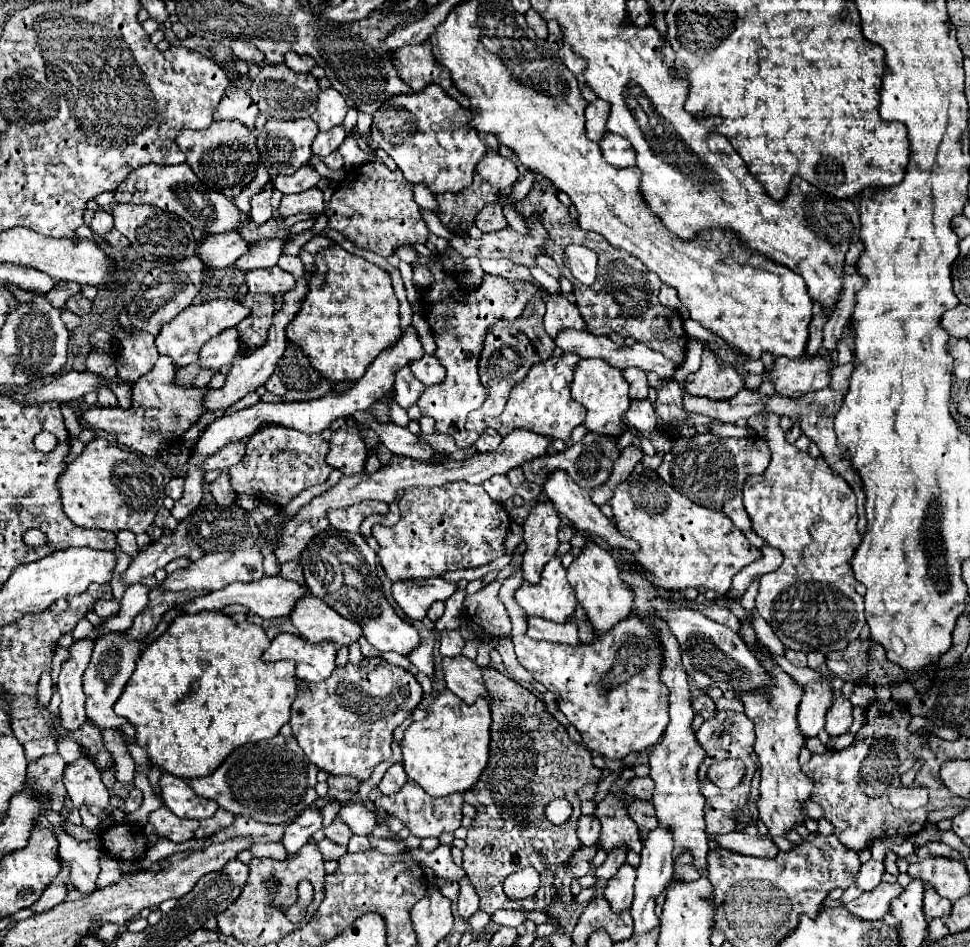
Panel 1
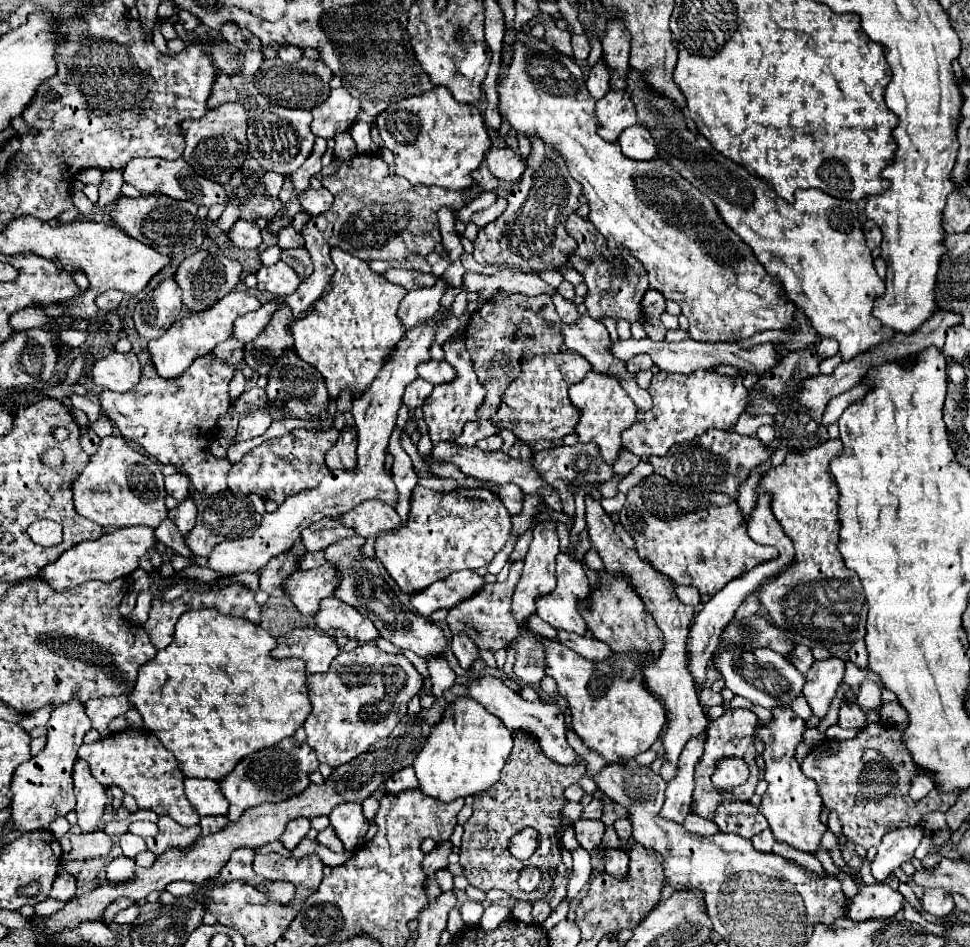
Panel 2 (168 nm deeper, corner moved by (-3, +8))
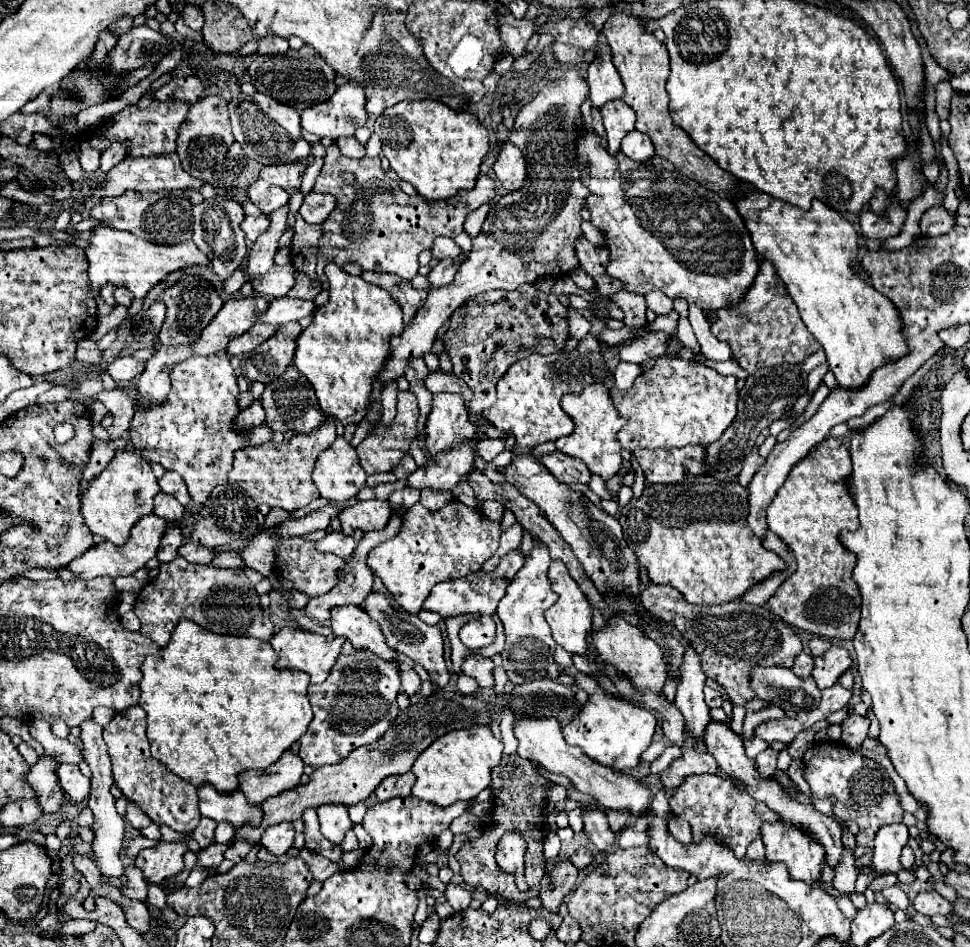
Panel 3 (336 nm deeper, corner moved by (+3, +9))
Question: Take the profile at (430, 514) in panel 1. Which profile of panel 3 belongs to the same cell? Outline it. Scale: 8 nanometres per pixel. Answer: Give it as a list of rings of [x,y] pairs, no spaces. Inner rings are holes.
[[[450,500],[444,508],[432,512],[426,510],[420,502],[410,506],[404,516],[402,516],[402,530],[386,540],[384,544],[376,546],[370,554],[368,554],[368,566],[372,568],[372,572],[382,578],[384,586],[388,588],[388,592],[394,596],[396,604],[400,608],[404,608],[406,612],[418,614],[422,608],[422,602],[426,600],[428,592],[432,590],[434,584],[444,582],[444,580],[456,580],[462,576],[468,576],[472,572],[478,572],[480,566],[494,556],[494,552],[498,550],[498,540],[500,540],[500,522],[492,522],[490,518],[484,516],[484,512],[480,508],[470,508],[466,504],[462,504],[460,500]]]

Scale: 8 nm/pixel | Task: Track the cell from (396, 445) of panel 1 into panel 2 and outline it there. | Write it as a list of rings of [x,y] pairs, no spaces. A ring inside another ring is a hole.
[[[442,441],[438,445],[432,447],[432,457],[434,459],[446,459],[454,465],[460,467],[462,473],[466,473],[468,477],[474,477],[474,479],[482,479],[482,481],[492,481],[492,483],[498,483],[498,485],[504,485],[504,483],[514,483],[518,485],[524,493],[528,495],[540,495],[544,499],[544,503],[548,503],[554,511],[562,511],[562,503],[560,503],[560,497],[558,493],[546,485],[542,481],[542,477],[538,477],[538,471],[532,467],[530,461],[516,461],[516,459],[510,459],[506,453],[502,451],[482,451],[478,447],[456,447],[452,445],[450,441]]]

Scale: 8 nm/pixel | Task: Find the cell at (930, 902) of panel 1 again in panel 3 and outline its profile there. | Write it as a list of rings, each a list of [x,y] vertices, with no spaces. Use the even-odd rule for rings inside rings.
[[[928,890],[928,892],[920,892],[916,898],[914,898],[914,910],[920,912],[920,914],[926,914],[926,916],[934,916],[934,914],[944,914],[948,916],[952,912],[952,904],[942,898],[936,890]]]

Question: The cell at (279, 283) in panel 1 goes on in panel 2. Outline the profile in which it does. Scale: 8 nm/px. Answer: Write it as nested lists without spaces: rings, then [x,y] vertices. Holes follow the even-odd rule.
[[[278,261],[272,267],[262,267],[256,273],[256,277],[258,277],[258,289],[274,293],[276,297],[286,297],[294,293],[294,289],[300,285],[300,277],[284,261]]]

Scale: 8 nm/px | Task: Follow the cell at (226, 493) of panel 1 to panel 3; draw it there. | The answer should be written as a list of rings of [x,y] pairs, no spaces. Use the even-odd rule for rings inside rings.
[[[224,350],[218,354],[212,354],[212,356],[200,356],[200,358],[194,356],[192,360],[176,364],[170,374],[170,379],[172,390],[170,390],[168,398],[160,404],[144,406],[144,404],[140,404],[136,386],[120,386],[106,372],[102,372],[104,390],[122,390],[134,402],[134,418],[132,418],[130,430],[128,430],[128,436],[130,436],[130,442],[134,444],[134,448],[140,450],[140,454],[146,456],[150,462],[158,462],[166,470],[178,472],[182,476],[182,480],[186,482],[192,500],[202,506],[208,500],[214,486],[226,484],[226,474],[228,474],[228,468],[232,468],[234,452],[244,446],[258,446],[258,444],[268,442],[270,428],[268,426],[254,428],[254,432],[250,432],[250,434],[242,434],[232,428],[232,420],[238,414],[238,404],[236,404],[238,384],[236,384],[236,376],[230,366],[228,354]]]

